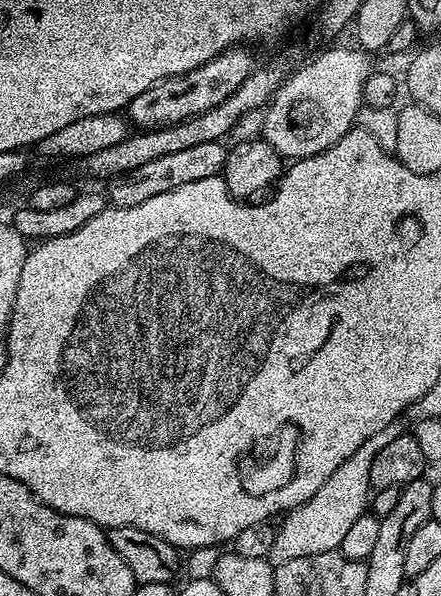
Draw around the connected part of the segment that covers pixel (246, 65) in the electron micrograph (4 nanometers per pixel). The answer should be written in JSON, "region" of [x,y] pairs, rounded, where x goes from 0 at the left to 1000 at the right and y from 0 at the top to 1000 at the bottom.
{"region":[[[551,76],[522,79],[517,86],[465,102],[465,109],[429,122],[395,126],[329,149],[329,156],[302,163],[297,174],[286,180],[286,198],[315,216],[392,213],[438,198],[440,193],[483,183],[488,176],[501,176],[501,169],[526,159],[546,143],[546,136],[556,136],[556,129],[565,129],[583,111],[583,101],[560,84],[562,81]]]}

